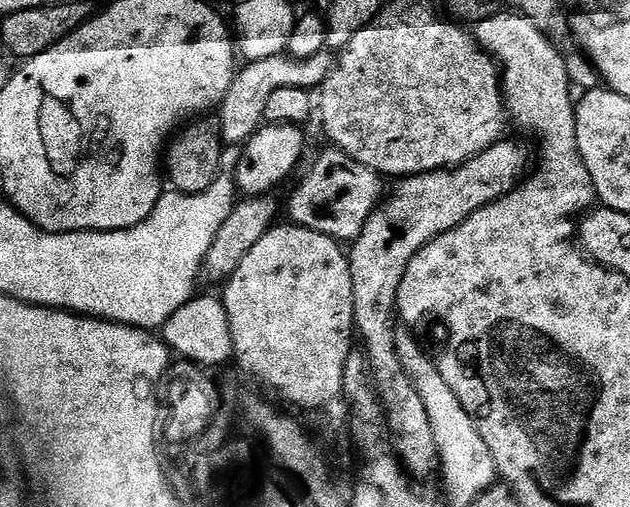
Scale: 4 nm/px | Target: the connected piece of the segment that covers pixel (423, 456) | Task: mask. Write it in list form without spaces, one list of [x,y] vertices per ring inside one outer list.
[[[503,137],[461,167],[399,178],[394,192],[379,202],[358,238],[353,240],[351,247],[354,248],[349,248],[354,325],[360,343],[366,346],[364,354],[372,370],[377,398],[384,408],[385,422],[398,431],[394,435],[393,450],[411,476],[428,474],[439,458],[428,412],[396,357],[393,333],[400,281],[408,269],[408,261],[412,261],[424,245],[468,221],[476,209],[484,209],[484,205],[492,205],[492,201],[514,190],[527,171],[525,145]]]

